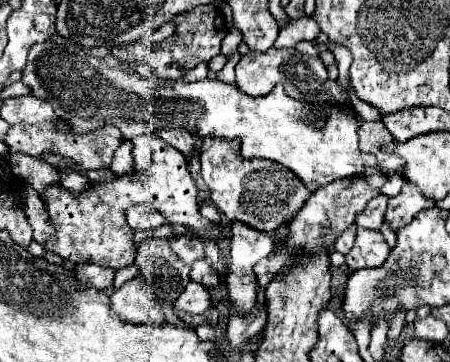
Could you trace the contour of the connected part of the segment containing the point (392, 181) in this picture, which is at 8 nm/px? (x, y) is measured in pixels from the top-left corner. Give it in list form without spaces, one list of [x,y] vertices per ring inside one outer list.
[[[383,172],[387,176],[385,184],[379,188],[379,194],[385,194],[385,196],[397,196],[401,192],[401,186],[405,184],[405,178],[401,174],[389,174],[389,172]]]

